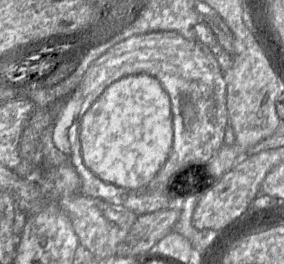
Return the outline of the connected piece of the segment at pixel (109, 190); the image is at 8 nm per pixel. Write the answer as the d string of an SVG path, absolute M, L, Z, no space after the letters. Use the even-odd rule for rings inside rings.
M174 31L152 32L132 36L116 44L91 64L78 87L63 101L55 120L53 143L69 156L79 174L81 194L126 208L138 216L167 208L175 208L180 212L184 199L199 188L194 185L190 187L190 181L197 180L194 175L196 170L185 169L201 170L199 166L204 167L220 150L224 144L228 119L226 82L210 48ZM133 74L155 77L169 95L173 146L165 164L148 184L138 189L126 189L103 181L86 167L81 152L80 124L86 112L112 83Z

